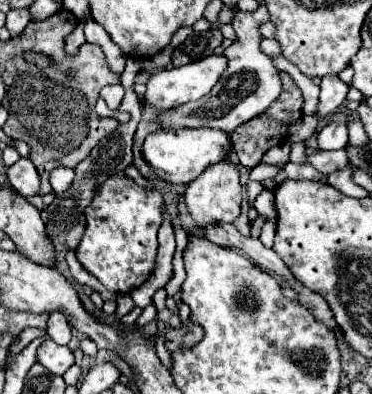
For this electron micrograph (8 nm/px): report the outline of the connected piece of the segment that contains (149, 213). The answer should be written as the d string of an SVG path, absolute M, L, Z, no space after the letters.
M119 173L103 183L103 191L85 209L85 235L77 247L79 263L117 295L139 289L155 271L157 231L161 225L163 197L155 189L137 187Z

